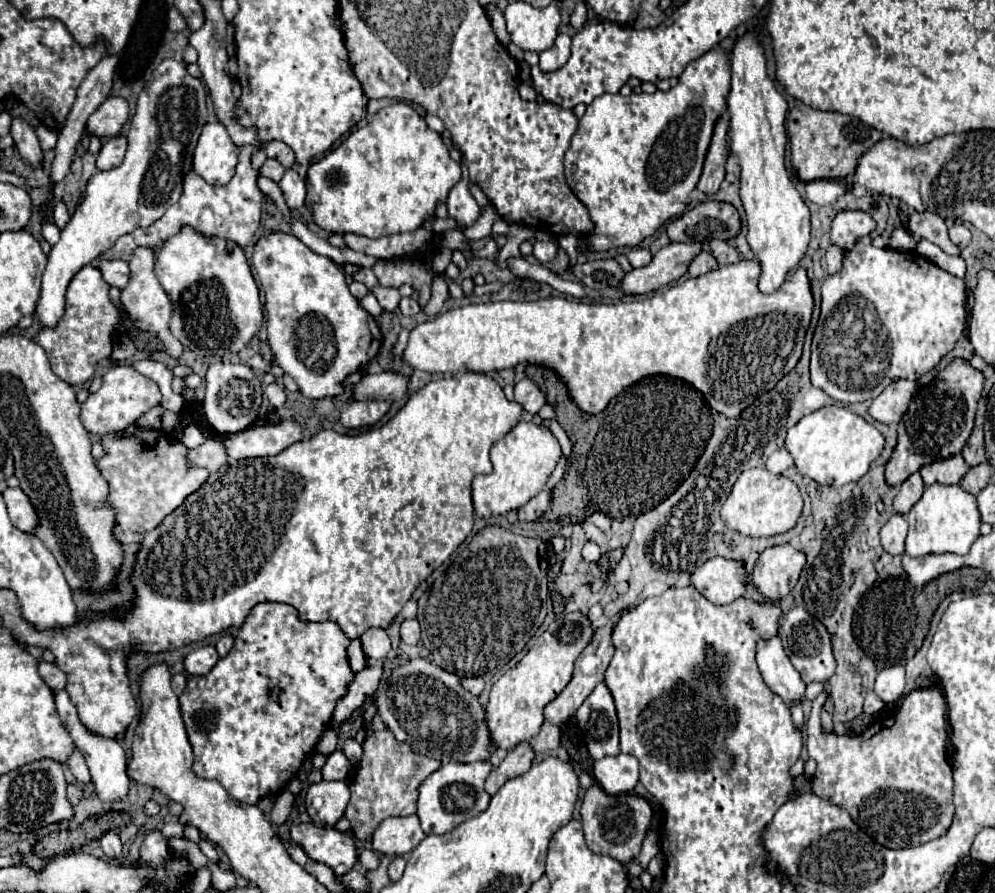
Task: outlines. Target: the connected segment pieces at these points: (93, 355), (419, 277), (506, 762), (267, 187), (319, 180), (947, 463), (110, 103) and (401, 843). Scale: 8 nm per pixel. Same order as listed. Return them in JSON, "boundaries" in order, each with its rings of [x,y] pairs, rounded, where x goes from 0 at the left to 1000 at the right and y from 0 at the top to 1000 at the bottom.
{"boundaries":[[[[85,297],[69,317],[65,328],[65,351],[57,366],[41,366],[33,382],[47,393],[53,418],[71,433],[87,431],[102,402],[110,402],[114,380],[122,355],[110,333],[110,319],[104,315],[97,299]]],[[[379,292],[375,299],[379,312],[387,321],[403,321],[411,317],[421,328],[421,342],[427,344],[433,333],[433,299],[423,292]]],[[[522,832],[516,841],[510,843],[510,848],[506,850],[506,854],[491,866],[491,870],[487,875],[489,888],[497,890],[508,875],[530,866],[532,859],[534,859],[534,854],[536,854],[536,848],[538,848],[538,843],[532,837],[532,832]]],[[[260,198],[260,212],[262,212],[270,223],[274,223],[274,225],[276,225],[276,230],[280,232],[280,236],[282,236],[282,239],[290,234],[290,232],[288,232],[288,227],[286,227],[286,223],[284,223],[284,218],[282,218],[282,212],[278,209],[278,205],[274,205],[272,200]]],[[[409,115],[383,122],[367,142],[357,144],[339,167],[315,183],[309,191],[309,223],[315,247],[331,261],[359,261],[371,268],[417,259],[427,243],[435,241],[439,225],[447,225],[453,209],[463,203],[463,185],[451,176],[443,151],[427,140]]],[[[958,510],[954,514],[946,514],[936,521],[930,521],[924,530],[928,534],[928,541],[934,545],[938,541],[962,543],[972,527],[974,527],[974,521],[970,518],[970,514],[966,510]]],[[[108,109],[87,133],[85,147],[91,153],[116,153],[130,129],[130,115],[122,109]]],[[[419,913],[391,915],[375,933],[375,951],[385,957],[409,957],[427,940]]]]}

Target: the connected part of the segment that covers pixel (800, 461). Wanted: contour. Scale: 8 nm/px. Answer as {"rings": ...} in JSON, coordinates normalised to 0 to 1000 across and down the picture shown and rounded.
{"rings":[[[835,454],[809,465],[799,478],[795,478],[791,483],[789,501],[797,510],[805,532],[815,534],[825,543],[843,545],[855,539],[863,539],[863,534],[871,530],[875,516],[885,510],[889,489],[865,465],[843,454]]]}

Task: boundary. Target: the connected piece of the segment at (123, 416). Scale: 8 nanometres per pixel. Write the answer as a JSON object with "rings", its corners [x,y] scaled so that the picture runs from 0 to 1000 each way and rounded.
{"rings":[[[116,409],[104,420],[102,436],[89,442],[87,449],[81,454],[81,471],[89,485],[106,487],[126,480],[128,476],[138,471],[142,465],[146,465],[150,458],[158,456],[160,451],[162,451],[162,440],[158,429],[154,429],[150,422],[142,420],[134,411]]]}

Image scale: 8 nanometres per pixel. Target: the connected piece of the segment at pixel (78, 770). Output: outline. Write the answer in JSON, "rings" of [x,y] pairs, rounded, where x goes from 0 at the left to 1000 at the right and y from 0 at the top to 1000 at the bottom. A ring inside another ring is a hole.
{"rings":[[[77,839],[71,843],[71,848],[69,848],[67,854],[69,854],[69,861],[71,861],[71,866],[75,868],[77,875],[83,875],[83,877],[91,875],[89,863],[87,863],[87,857],[85,857],[85,850],[83,850],[83,845]]]}

